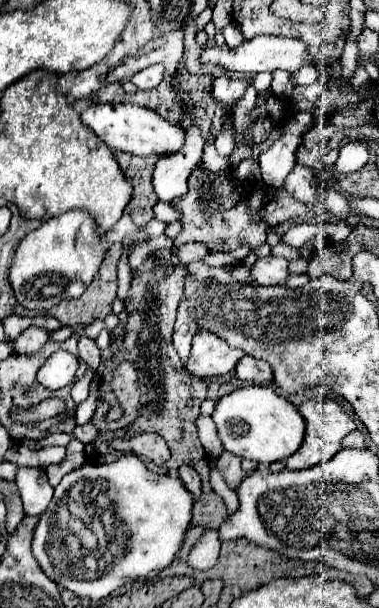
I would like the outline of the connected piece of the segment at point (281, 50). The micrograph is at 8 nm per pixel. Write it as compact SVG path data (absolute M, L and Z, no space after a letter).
M256 37L252 41L244 41L242 47L238 47L236 51L230 51L228 47L210 47L204 49L200 55L202 63L214 63L214 65L222 65L226 69L234 69L234 71L244 71L244 73L260 73L260 71L290 71L296 73L298 69L302 69L308 63L314 63L314 57L308 49L308 45L300 39L288 39L288 37Z

